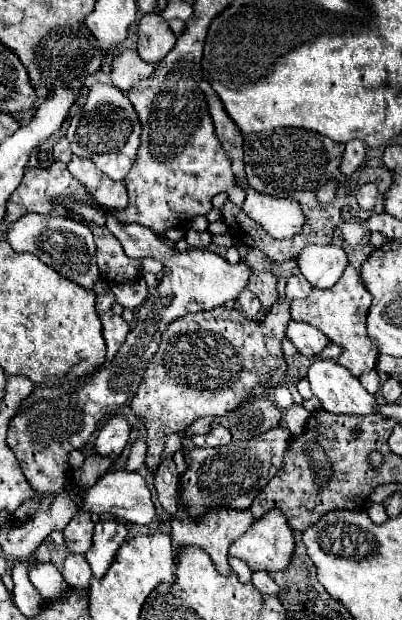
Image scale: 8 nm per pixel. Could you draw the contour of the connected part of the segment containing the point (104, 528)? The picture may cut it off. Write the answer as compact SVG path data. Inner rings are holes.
M99 520L95 524L95 534L93 534L93 546L85 554L93 576L103 578L111 562L115 560L117 550L125 542L127 528L115 520Z

